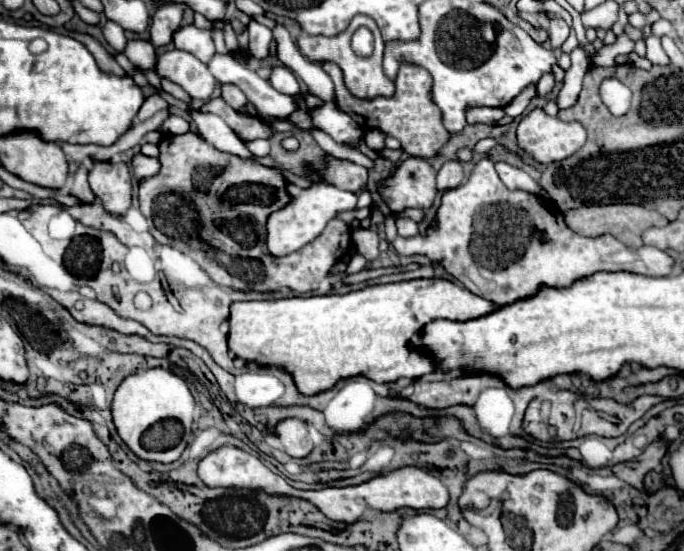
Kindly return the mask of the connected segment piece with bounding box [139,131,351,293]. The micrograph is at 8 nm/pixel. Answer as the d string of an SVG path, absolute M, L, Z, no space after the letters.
M189 131L183 135L163 135L159 143L161 171L145 179L139 185L139 207L149 221L149 231L159 243L167 243L185 255L193 257L209 277L225 287L235 287L239 291L273 291L279 287L289 287L297 293L315 291L323 277L327 277L333 263L337 263L351 249L351 229L341 219L331 219L323 233L307 243L305 247L283 255L273 257L267 251L267 219L271 213L287 207L291 195L287 191L287 179L281 169L267 167L255 159L243 159L231 153L223 153L207 143L197 133Z

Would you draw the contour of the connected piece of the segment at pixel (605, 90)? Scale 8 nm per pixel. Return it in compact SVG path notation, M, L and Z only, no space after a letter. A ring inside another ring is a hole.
M617 77L603 79L603 83L599 87L599 93L601 93L601 99L603 99L605 107L613 115L625 115L629 111L629 105L631 105L631 89L627 89Z

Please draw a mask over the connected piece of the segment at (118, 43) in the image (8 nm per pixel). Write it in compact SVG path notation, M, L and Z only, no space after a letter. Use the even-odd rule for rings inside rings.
M107 21L105 27L103 27L103 35L105 35L107 43L109 43L111 47L115 47L117 51L123 51L123 49L125 49L127 39L125 39L125 35L123 35L123 27L119 27L117 23Z

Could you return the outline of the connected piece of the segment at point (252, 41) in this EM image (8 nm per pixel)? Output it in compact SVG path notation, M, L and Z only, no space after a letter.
M251 19L247 25L247 31L249 31L249 53L255 59L265 59L269 55L269 41L273 37L271 29Z

